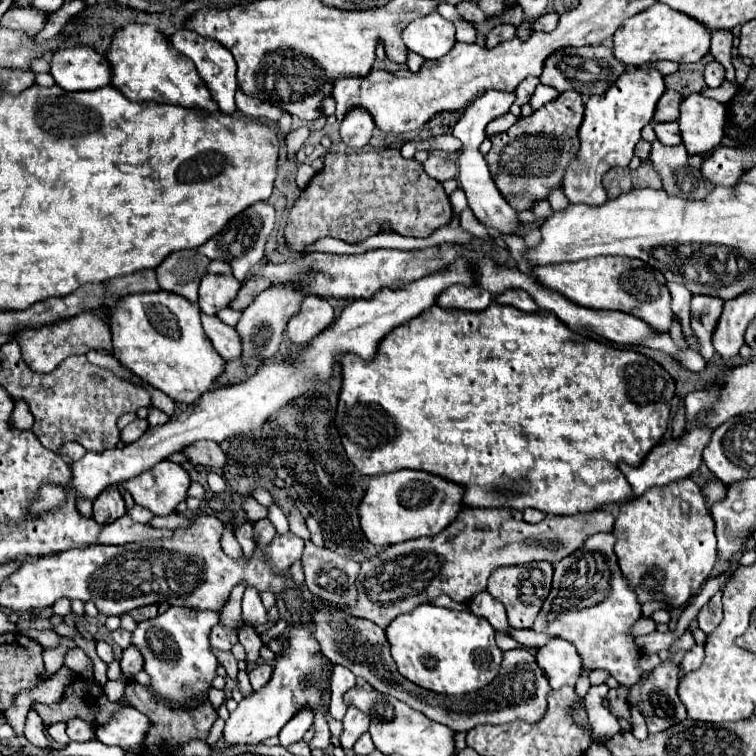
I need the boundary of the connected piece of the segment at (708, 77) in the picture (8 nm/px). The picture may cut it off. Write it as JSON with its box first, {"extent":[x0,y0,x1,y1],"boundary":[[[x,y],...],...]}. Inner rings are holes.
{"extent":[705,60,725,88],"boundary":[[[711,60],[705,66],[705,84],[711,88],[717,88],[723,80],[725,80],[725,68],[717,60]]]}

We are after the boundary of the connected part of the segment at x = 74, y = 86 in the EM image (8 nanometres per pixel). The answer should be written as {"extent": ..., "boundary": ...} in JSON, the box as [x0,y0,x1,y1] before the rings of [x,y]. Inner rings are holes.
{"extent":[51,48,111,90],"boundary":[[[59,48],[51,58],[51,76],[69,90],[99,90],[111,86],[111,64],[93,48]]]}

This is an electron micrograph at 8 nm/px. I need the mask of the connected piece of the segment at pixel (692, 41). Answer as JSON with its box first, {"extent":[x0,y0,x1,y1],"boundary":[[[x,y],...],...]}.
{"extent":[615,4,713,66],"boundary":[[[655,4],[633,18],[625,20],[615,32],[615,58],[625,64],[641,66],[653,60],[671,60],[679,64],[693,64],[705,58],[711,50],[711,34],[713,30],[705,24],[689,18],[687,14],[673,10],[665,4]]]}

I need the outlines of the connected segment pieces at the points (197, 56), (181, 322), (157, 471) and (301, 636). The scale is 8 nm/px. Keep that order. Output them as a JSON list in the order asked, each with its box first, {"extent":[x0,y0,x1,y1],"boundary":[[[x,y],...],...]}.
[{"extent":[171,30,237,114],"boundary":[[[179,30],[171,36],[171,44],[175,50],[179,50],[181,54],[185,54],[187,58],[191,58],[199,70],[199,76],[203,78],[203,82],[207,84],[207,88],[211,90],[211,96],[217,100],[219,108],[223,114],[237,114],[237,106],[235,106],[235,92],[237,92],[237,64],[235,58],[229,54],[229,50],[225,46],[221,46],[215,40],[207,40],[191,30]]]},{"extent":[109,290,225,404],"boundary":[[[159,290],[131,294],[109,310],[115,358],[143,382],[163,390],[181,404],[193,404],[203,392],[217,386],[217,378],[225,372],[225,360],[215,354],[215,348],[201,326],[201,312],[195,302]]]},{"extent":[123,462,191,516],"boundary":[[[159,462],[159,466],[123,482],[133,500],[151,510],[155,516],[169,516],[177,504],[187,500],[191,478],[187,470],[175,462]]]},{"extent":[223,628,333,744],"boundary":[[[293,628],[289,632],[289,646],[275,660],[271,682],[265,686],[265,690],[245,696],[239,702],[237,710],[231,712],[229,720],[225,722],[225,730],[223,730],[225,744],[261,744],[263,740],[277,736],[279,730],[305,704],[309,704],[315,710],[315,706],[319,704],[321,692],[329,686],[331,672],[333,672],[333,664],[327,662],[327,666],[323,666],[323,662],[319,662],[319,658],[315,658],[315,650],[321,652],[311,630]]]}]

